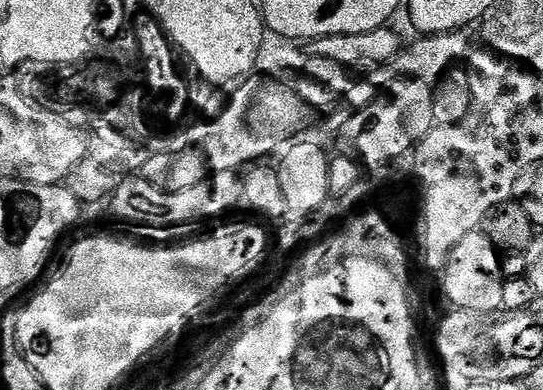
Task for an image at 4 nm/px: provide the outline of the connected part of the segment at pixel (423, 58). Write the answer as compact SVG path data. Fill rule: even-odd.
M462 30L445 32L435 36L419 35L414 38L418 40L412 41L411 44L409 41L396 53L392 63L371 67L367 71L370 73L363 80L355 79L350 85L345 103L347 105L351 104L351 109L354 110L368 106L399 78L437 82L444 73L450 71L459 62L465 61L469 57L472 51L472 43L470 44L470 40L466 35L467 33Z

